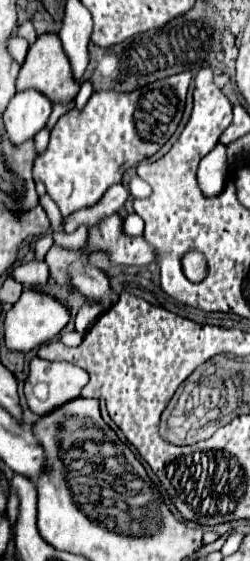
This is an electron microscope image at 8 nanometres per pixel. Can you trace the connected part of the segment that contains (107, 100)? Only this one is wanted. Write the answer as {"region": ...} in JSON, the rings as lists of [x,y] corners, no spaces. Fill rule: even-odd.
{"region":[[[181,72],[129,94],[93,92],[83,110],[71,110],[57,120],[47,150],[35,160],[33,178],[47,186],[63,216],[99,202],[109,186],[121,182],[127,168],[151,158],[173,136],[183,116],[189,82],[191,72]]]}

